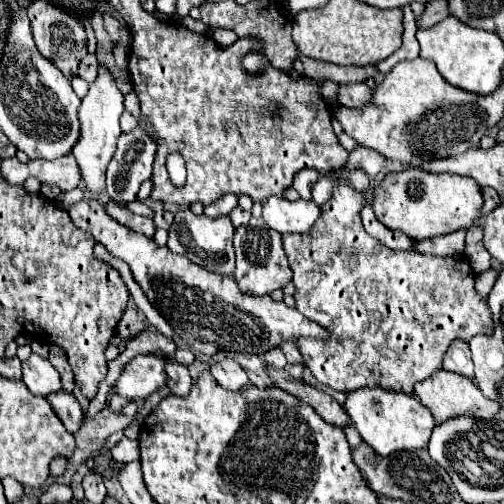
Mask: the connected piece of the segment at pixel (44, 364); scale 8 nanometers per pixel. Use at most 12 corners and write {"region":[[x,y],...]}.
{"region":[[31,353],[23,383],[41,397],[61,391],[59,373]]}

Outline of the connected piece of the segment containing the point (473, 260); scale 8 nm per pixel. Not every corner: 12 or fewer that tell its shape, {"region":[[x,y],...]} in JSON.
{"region":[[483,243],[465,245],[465,257],[475,273],[491,267]]}

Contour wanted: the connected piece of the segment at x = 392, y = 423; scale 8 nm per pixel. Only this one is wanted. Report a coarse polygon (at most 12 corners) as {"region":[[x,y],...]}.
{"region":[[373,389],[345,411],[387,457],[425,449],[433,415],[415,397]]}

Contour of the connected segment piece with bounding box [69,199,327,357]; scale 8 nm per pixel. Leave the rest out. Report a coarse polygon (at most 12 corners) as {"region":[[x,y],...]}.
{"region":[[69,205],[191,351],[261,357],[327,337],[295,307]]}

